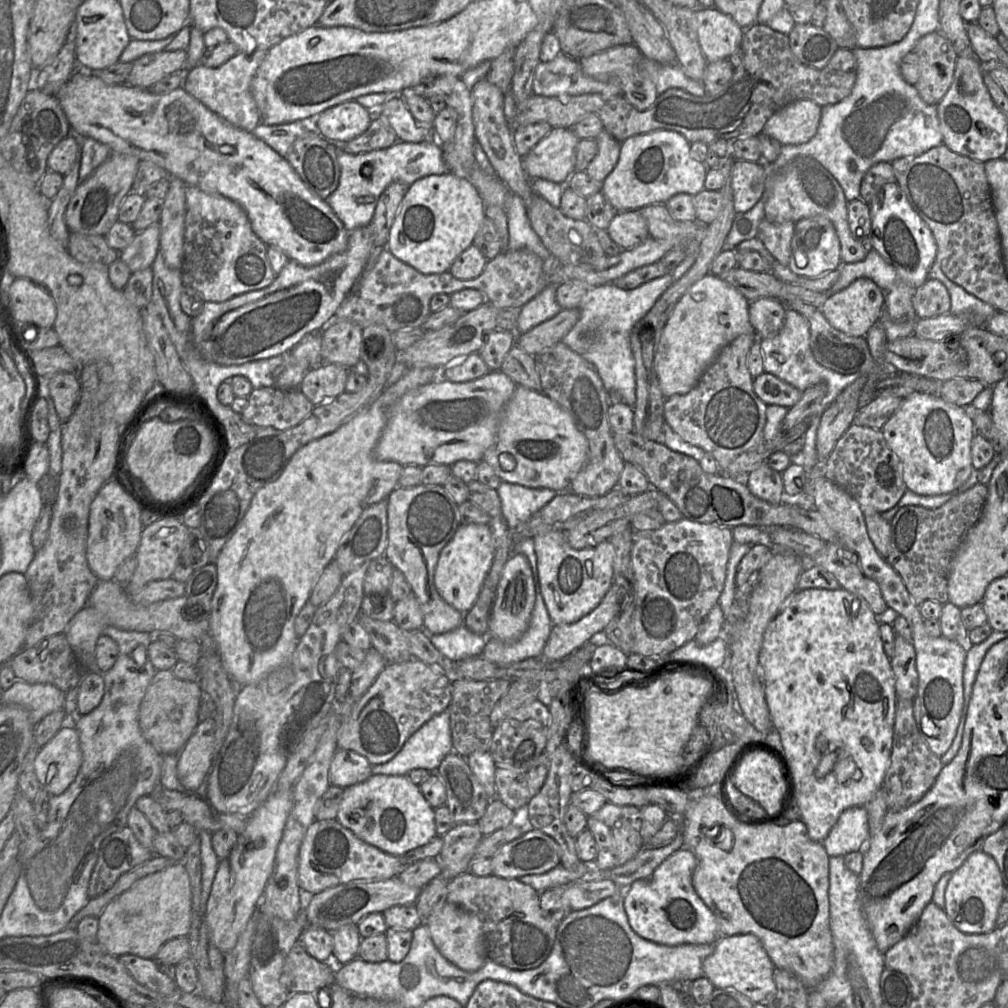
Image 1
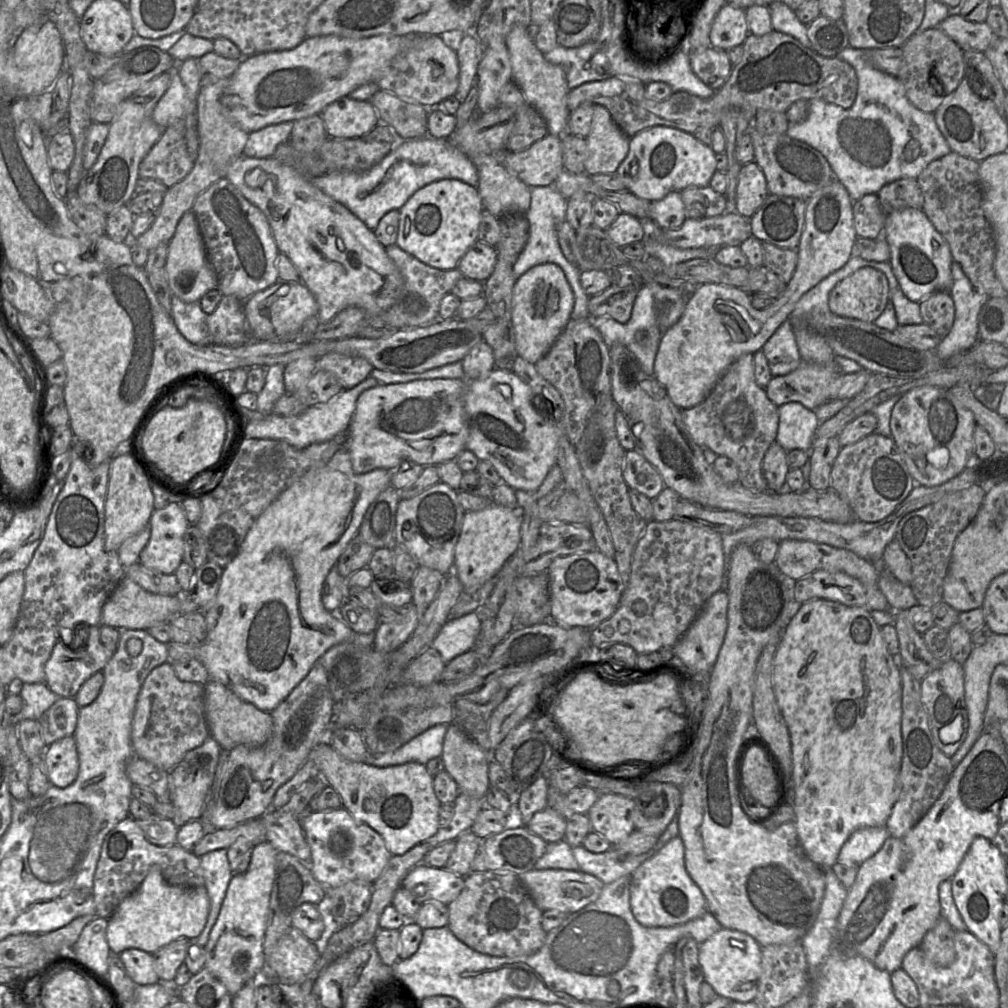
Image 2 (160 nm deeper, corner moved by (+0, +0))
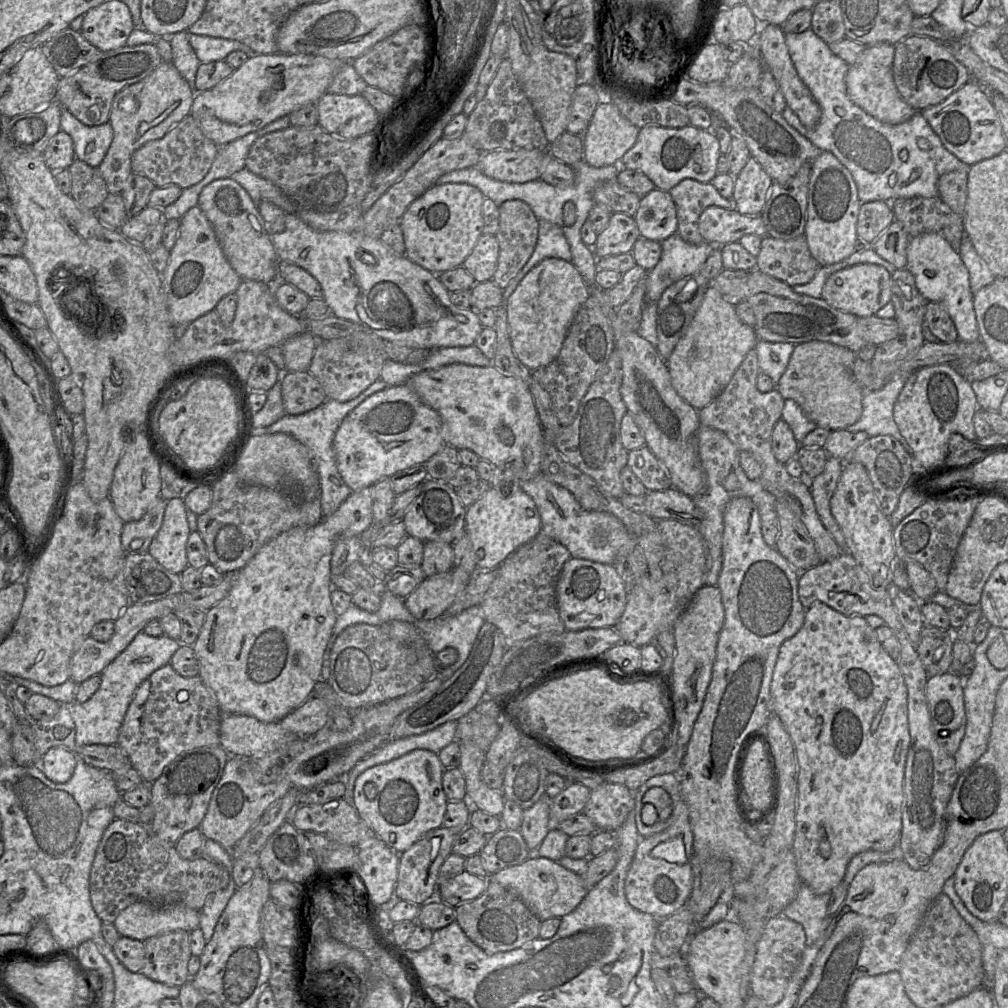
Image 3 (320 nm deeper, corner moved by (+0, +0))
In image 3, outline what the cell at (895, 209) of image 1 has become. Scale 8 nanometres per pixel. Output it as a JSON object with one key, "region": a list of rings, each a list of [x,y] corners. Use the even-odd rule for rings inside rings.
{"region":[[[933,232],[911,237],[907,247],[905,269],[913,274],[918,291],[928,302],[937,302],[945,308],[956,326],[959,340],[974,342],[980,339],[968,269],[959,253],[946,239]]]}

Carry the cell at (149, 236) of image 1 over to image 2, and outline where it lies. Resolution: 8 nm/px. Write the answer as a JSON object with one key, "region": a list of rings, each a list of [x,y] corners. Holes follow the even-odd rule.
{"region":[[[223,78],[209,85],[202,85],[197,99],[199,152],[193,169],[181,181],[171,186],[164,193],[158,216],[151,227],[139,238],[131,239],[130,243],[137,244],[148,251],[162,243],[169,243],[181,217],[192,211],[196,198],[214,182],[226,178],[231,164],[243,154],[250,133],[245,132],[226,114],[221,104],[221,96],[229,85],[229,78]]]}

